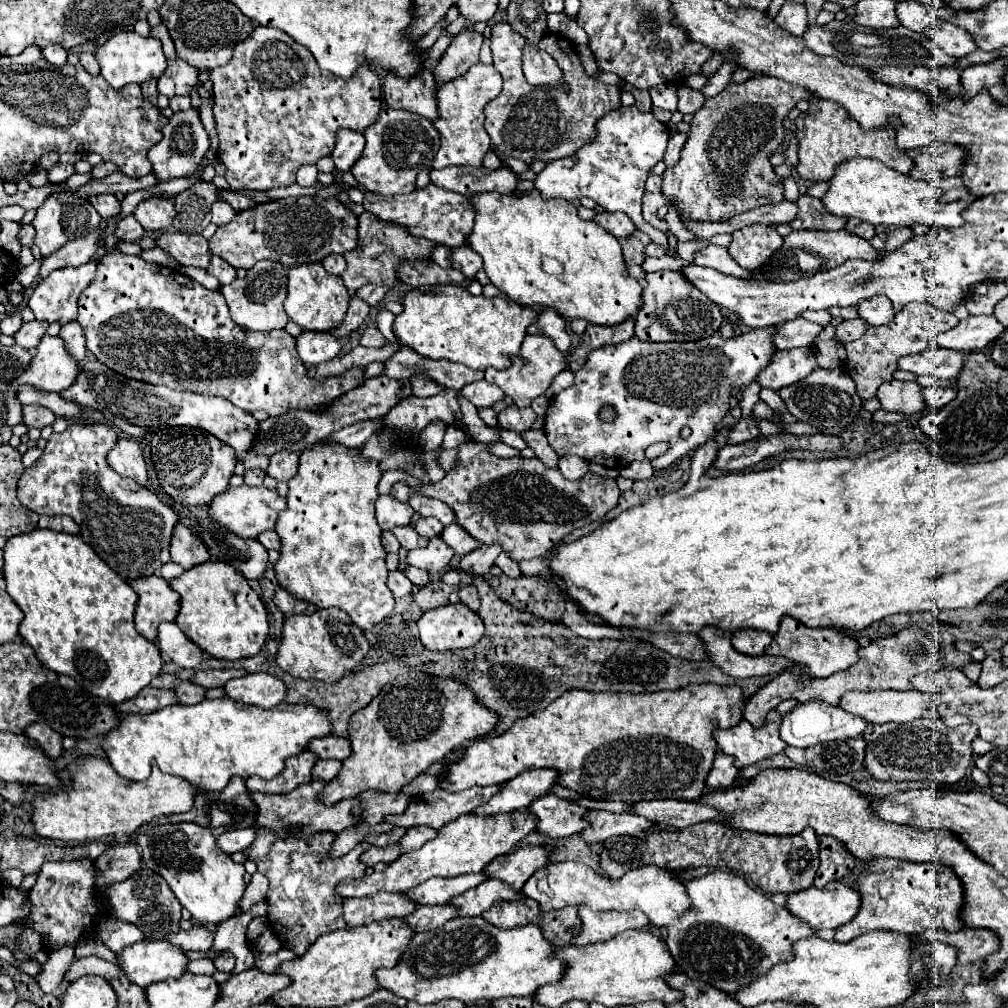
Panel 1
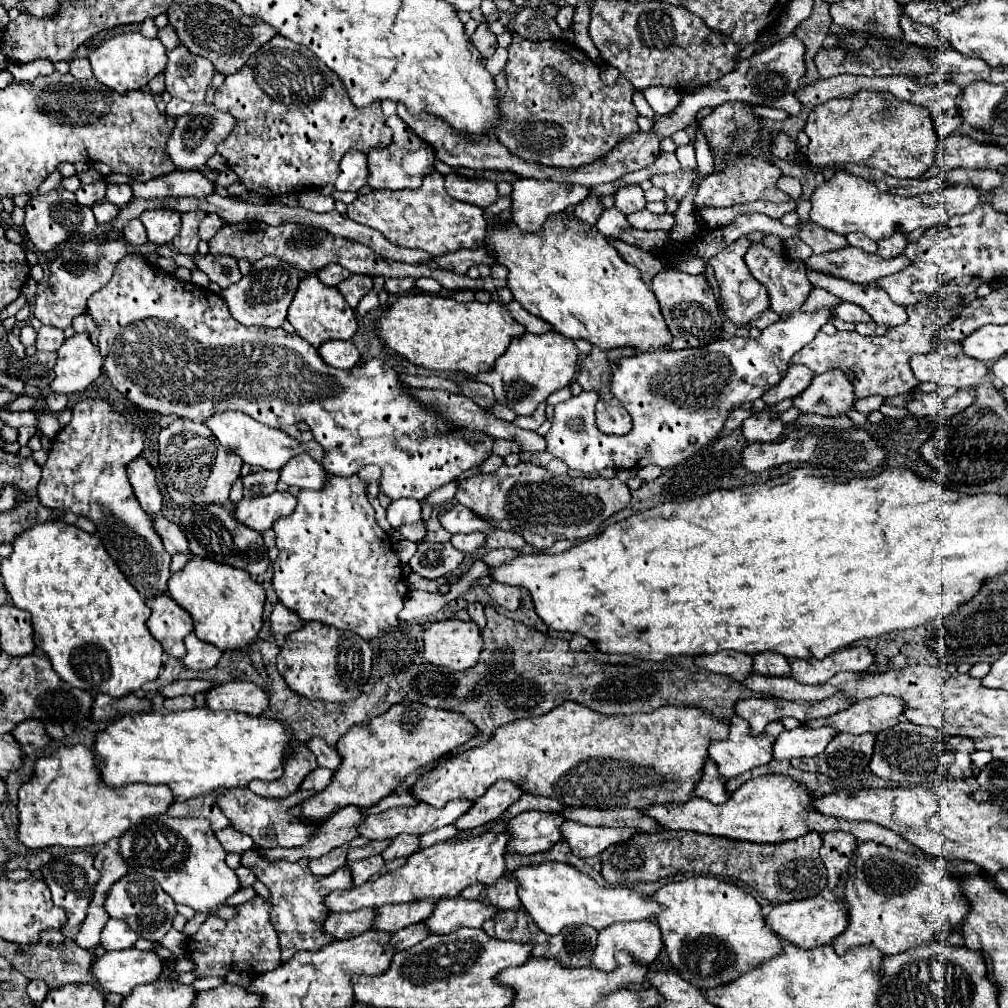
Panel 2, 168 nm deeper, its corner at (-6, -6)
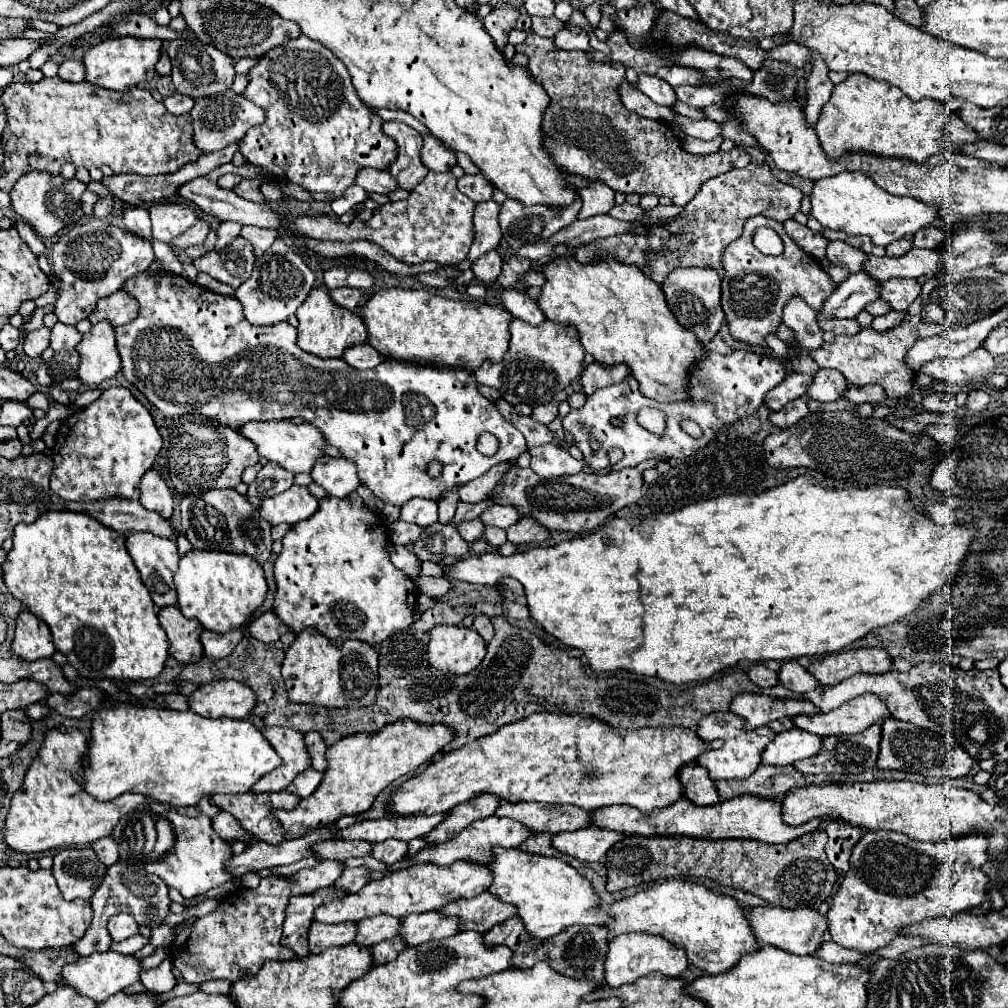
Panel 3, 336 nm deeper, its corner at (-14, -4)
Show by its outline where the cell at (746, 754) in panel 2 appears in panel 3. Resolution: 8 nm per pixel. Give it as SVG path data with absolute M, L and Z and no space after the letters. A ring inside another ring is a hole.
M728 711L728 713L712 713L712 715L704 717L704 721L698 725L696 733L704 741L710 741L714 737L722 737L724 739L724 747L722 749L704 751L698 757L698 763L708 769L712 779L716 779L716 781L720 781L720 779L744 779L744 777L750 777L762 765L762 753L764 753L766 745L774 739L776 733L770 727L758 727L754 731L748 731L744 725L746 723L742 721L742 717L738 717L732 711Z

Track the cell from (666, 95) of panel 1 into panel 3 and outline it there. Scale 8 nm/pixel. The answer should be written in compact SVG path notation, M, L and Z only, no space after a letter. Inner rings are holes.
M640 75L638 77L638 87L656 105L672 107L678 101L678 97L674 97L674 87L670 87L666 81L662 81L662 79L654 77L654 75Z

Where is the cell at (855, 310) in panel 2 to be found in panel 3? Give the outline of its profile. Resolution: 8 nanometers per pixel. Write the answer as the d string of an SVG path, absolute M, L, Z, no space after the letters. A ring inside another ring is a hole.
M876 299L870 305L866 305L864 311L868 311L872 317L878 317L878 315L886 315L890 311L890 305L886 301L882 301L882 299Z

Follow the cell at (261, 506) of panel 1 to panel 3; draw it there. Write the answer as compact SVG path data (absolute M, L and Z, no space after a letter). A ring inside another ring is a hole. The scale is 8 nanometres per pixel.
M292 485L288 491L264 499L260 505L260 517L270 525L278 523L294 525L298 521L308 519L316 509L318 509L316 497L312 497L306 487Z

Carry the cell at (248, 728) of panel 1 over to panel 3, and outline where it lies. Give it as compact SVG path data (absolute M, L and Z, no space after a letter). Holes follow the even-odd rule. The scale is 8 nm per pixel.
M124 705L102 709L94 715L92 735L84 757L84 789L100 801L110 801L126 791L132 791L146 793L174 807L198 805L204 795L246 793L260 777L278 769L278 765L282 765L282 759L274 747L266 741L266 737L262 737L262 731L246 719L204 719L192 711Z

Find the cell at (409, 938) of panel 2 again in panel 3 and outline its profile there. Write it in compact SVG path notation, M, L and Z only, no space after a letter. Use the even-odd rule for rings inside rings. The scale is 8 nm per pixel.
M392 937L386 941L380 941L376 947L372 947L374 951L374 965L382 965L382 963L390 963L398 953L402 953L406 949L406 941L400 937Z

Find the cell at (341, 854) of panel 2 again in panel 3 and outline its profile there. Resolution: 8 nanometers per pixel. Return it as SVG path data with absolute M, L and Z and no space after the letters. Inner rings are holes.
M320 859L316 867L300 869L292 875L290 881L280 877L260 879L258 889L240 889L220 899L218 909L206 917L200 917L192 927L180 931L172 943L170 955L174 967L180 969L184 981L188 983L204 983L210 979L228 979L238 981L246 973L254 975L268 959L288 961L294 959L294 951L286 949L280 943L284 909L286 901L292 895L314 893L316 889L330 887L342 875L344 863L332 859Z

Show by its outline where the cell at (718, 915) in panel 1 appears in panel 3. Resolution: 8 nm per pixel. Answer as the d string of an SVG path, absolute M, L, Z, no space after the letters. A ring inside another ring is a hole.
M672 879L654 883L652 887L616 901L606 909L614 913L614 919L606 925L612 937L634 931L662 935L680 949L686 949L690 965L706 975L720 975L730 971L744 955L756 953L760 947L758 941L754 941L754 933L750 933L746 909L734 897L692 881Z

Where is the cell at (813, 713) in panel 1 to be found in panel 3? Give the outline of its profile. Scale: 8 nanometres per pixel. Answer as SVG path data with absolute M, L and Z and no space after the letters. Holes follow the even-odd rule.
M790 729L778 733L762 753L764 765L792 765L794 761L814 757L822 747L822 737L806 733L804 729Z

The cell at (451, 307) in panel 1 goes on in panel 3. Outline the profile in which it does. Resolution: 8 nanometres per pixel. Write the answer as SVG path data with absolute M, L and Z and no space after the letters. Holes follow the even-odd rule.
M386 289L374 293L370 301L364 305L360 313L364 325L368 327L368 343L382 355L394 357L400 361L408 361L412 365L428 363L428 365L444 365L444 367L460 367L476 371L486 359L492 363L502 361L510 341L510 321L514 319L512 313L498 305L478 303L478 301L460 301L434 295L428 289Z

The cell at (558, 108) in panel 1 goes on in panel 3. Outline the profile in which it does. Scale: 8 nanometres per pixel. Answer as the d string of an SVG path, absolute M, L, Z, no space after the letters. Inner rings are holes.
M534 33L528 35L522 45L516 45L516 51L528 57L532 79L540 83L550 97L542 119L542 147L546 147L554 163L568 173L602 181L626 195L636 191L640 195L666 195L674 205L684 207L704 181L750 163L750 155L736 147L728 153L690 155L680 147L678 137L674 137L666 123L628 111L618 93L626 79L626 67L620 63L600 63L600 71L594 71L594 63L572 65L566 53L556 49L552 39L542 39Z

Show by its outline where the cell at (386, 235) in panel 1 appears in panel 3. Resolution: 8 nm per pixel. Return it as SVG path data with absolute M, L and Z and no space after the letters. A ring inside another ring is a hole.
M334 289L334 291L330 291L330 295L332 295L332 301L338 303L340 307L354 311L362 303L366 291L364 289L362 291L360 289Z

